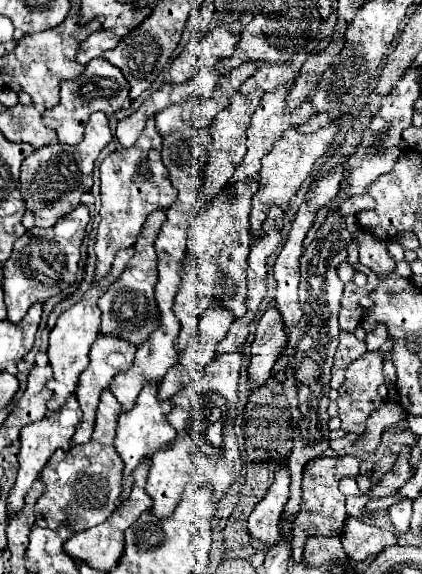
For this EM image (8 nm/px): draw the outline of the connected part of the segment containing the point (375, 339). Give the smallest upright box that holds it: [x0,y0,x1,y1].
[365,327,387,351]

